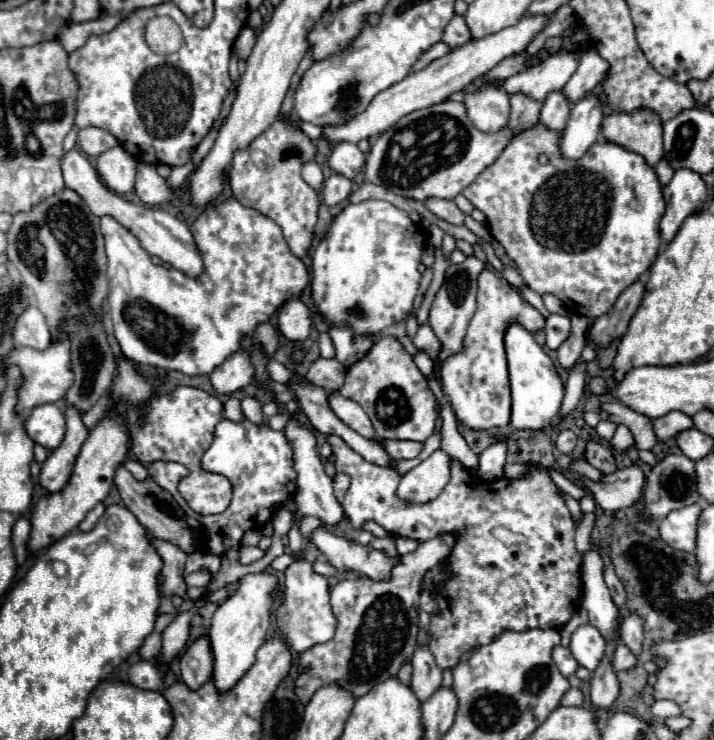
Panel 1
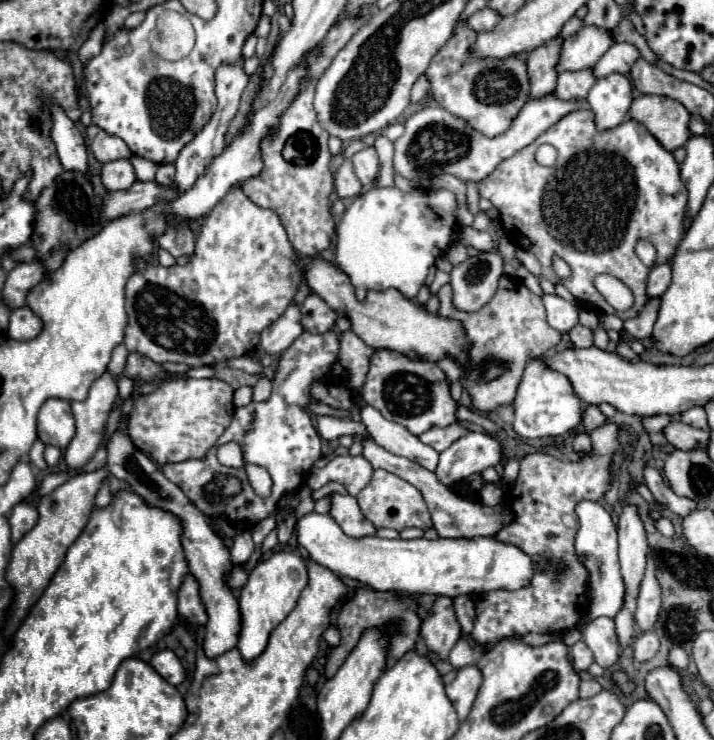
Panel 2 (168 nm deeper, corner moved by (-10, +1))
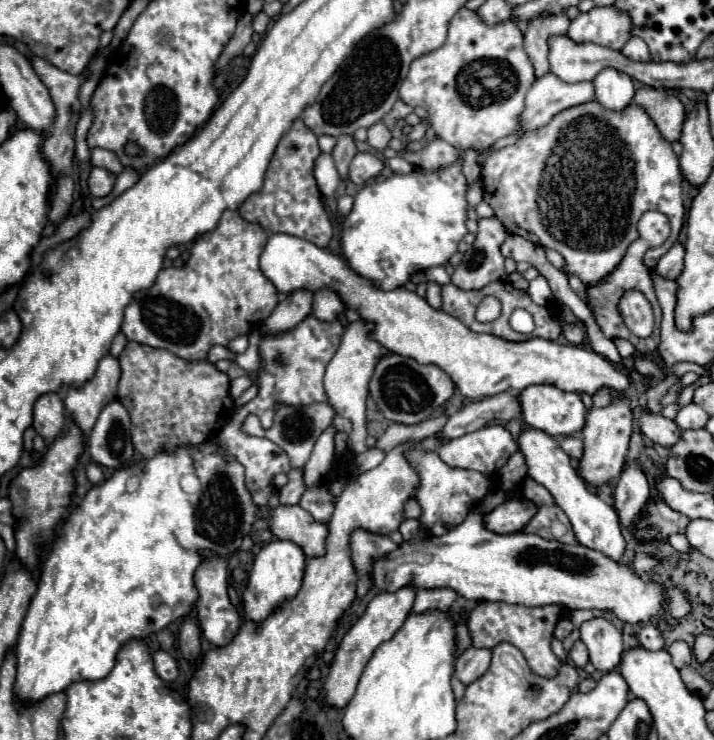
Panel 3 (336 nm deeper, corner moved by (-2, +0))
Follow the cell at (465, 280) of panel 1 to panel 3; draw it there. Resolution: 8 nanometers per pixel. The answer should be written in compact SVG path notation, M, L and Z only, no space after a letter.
M480 219L474 247L464 253L462 263L450 277L450 283L458 289L484 289L492 281L504 281L508 273L504 271L500 245L506 235L508 233L498 219Z

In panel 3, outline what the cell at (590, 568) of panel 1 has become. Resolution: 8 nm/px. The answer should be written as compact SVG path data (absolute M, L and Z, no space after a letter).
M526 427L518 439L518 447L526 457L528 477L542 483L552 493L554 501L568 515L576 541L588 549L606 553L606 557L610 557L612 561L618 561L624 553L626 541L622 537L622 529L620 529L616 511L586 487L586 483L576 475L574 467L570 465L570 457L560 449L560 445L554 441L554 437L550 437L544 431Z

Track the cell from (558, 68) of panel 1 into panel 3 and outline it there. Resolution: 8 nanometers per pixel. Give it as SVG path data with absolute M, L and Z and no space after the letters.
M594 7L588 13L580 13L566 33L572 41L594 41L608 49L622 49L630 39L630 19L612 7Z

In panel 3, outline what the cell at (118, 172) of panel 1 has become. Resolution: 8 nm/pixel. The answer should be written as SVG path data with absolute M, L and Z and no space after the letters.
M92 167L90 177L88 177L88 187L90 187L92 197L106 197L114 189L114 183L116 183L114 173L110 173L106 169Z

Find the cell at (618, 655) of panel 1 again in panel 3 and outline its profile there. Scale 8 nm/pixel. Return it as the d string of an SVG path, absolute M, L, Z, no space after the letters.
M646 625L638 631L638 645L644 647L644 649L650 649L650 651L658 651L662 649L664 645L664 639L662 639L662 633L652 627L652 625Z

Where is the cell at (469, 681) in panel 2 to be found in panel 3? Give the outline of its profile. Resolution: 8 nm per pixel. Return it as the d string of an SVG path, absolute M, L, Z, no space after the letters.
M468 647L458 657L456 667L454 667L454 675L464 685L470 685L478 677L482 677L482 673L486 673L486 669L490 667L490 659L492 659L490 649L474 649L474 647Z

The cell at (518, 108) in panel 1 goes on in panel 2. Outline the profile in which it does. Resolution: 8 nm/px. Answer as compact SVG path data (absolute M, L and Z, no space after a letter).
M556 36L528 54L526 64L528 64L528 76L530 76L530 98L546 96L554 92L556 78L558 78L556 64L560 60L562 42L564 38Z

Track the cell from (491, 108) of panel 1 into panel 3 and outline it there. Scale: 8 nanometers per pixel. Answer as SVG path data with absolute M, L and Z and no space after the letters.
M462 7L450 21L446 43L412 61L400 99L412 107L424 107L438 137L458 151L490 147L516 129L524 97L536 81L522 41L514 21L484 25L474 11Z

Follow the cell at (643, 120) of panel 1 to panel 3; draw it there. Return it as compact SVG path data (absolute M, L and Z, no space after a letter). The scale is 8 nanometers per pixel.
M642 87L634 95L634 103L652 117L660 135L666 141L674 143L680 139L684 123L684 105L674 93L666 89Z

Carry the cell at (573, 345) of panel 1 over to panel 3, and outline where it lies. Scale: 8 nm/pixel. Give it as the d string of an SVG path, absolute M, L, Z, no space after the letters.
M566 325L562 335L568 339L568 343L572 345L582 345L584 343L584 331L580 327L574 327L574 325Z

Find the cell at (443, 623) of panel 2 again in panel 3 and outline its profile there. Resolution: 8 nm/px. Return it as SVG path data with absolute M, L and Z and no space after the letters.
M442 587L442 589L418 589L412 611L416 615L418 613L428 613L428 611L444 611L444 613L448 613L456 599L458 599L456 591L446 589L446 587Z

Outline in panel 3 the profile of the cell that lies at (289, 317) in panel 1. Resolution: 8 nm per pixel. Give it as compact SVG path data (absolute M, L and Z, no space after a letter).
M322 289L322 291L314 293L314 303L312 303L314 317L318 317L320 321L334 321L342 313L344 313L344 303L340 301L340 297L334 291Z

